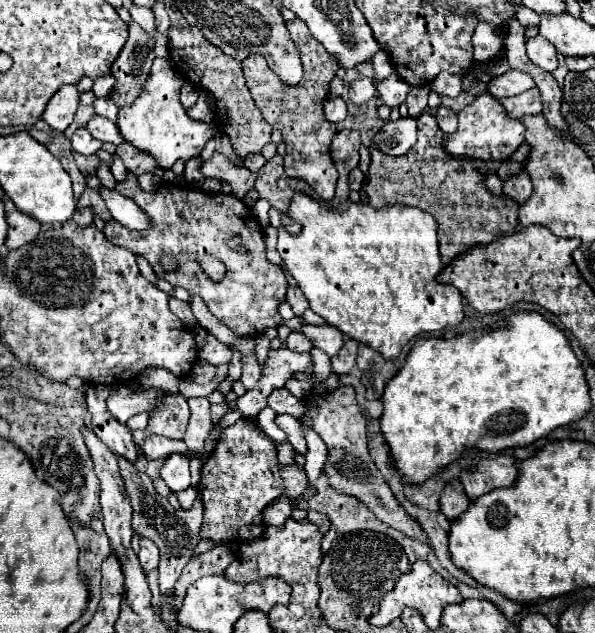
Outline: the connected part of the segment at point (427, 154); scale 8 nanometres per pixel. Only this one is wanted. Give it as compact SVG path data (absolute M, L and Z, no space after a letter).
M422 113L418 117L418 141L406 155L390 157L374 147L370 149L370 155L370 175L364 183L368 203L374 209L384 209L398 203L428 211L438 221L440 255L446 265L476 245L488 245L496 241L496 237L516 231L518 203L506 195L494 197L486 189L482 175L472 169L472 161L456 159L446 153L444 133L440 133L440 127L432 115Z

